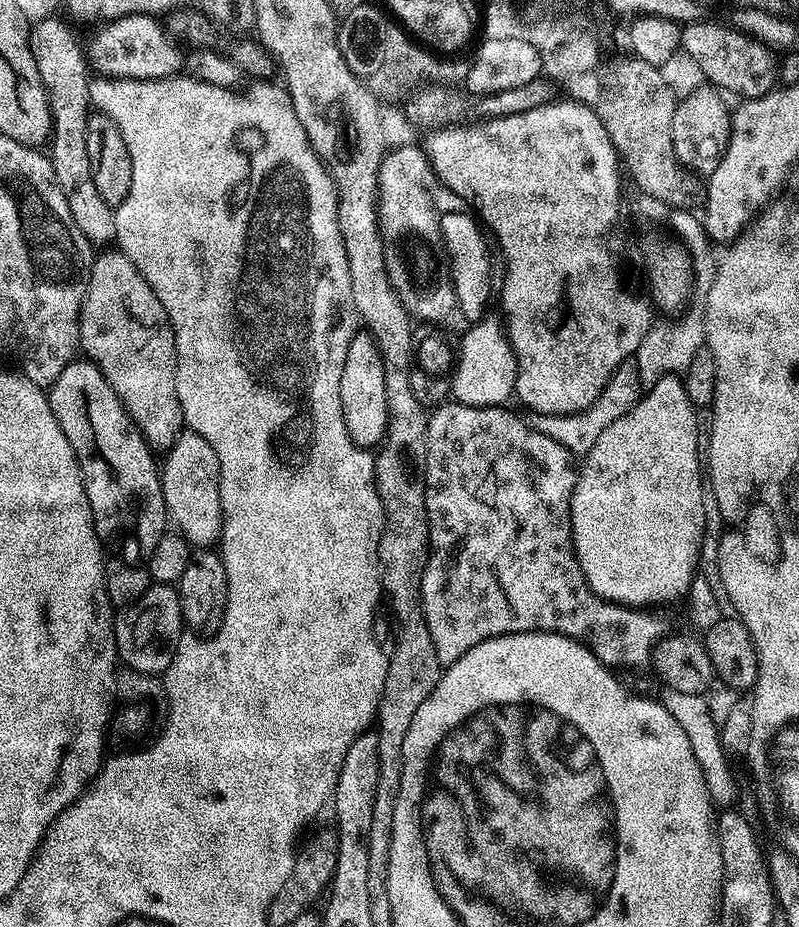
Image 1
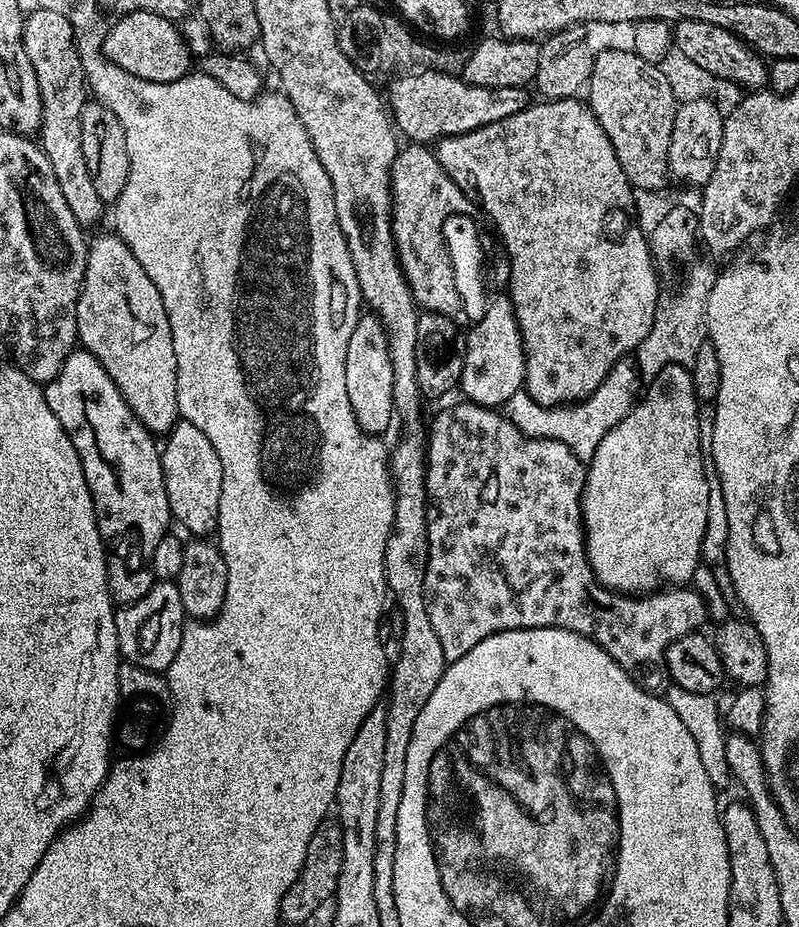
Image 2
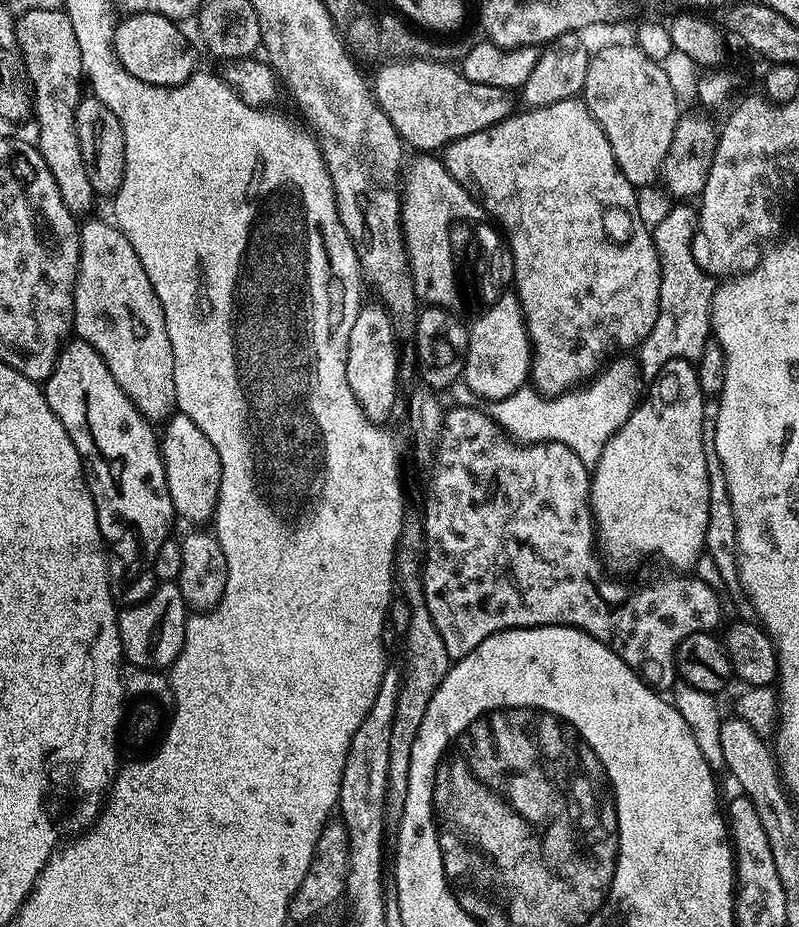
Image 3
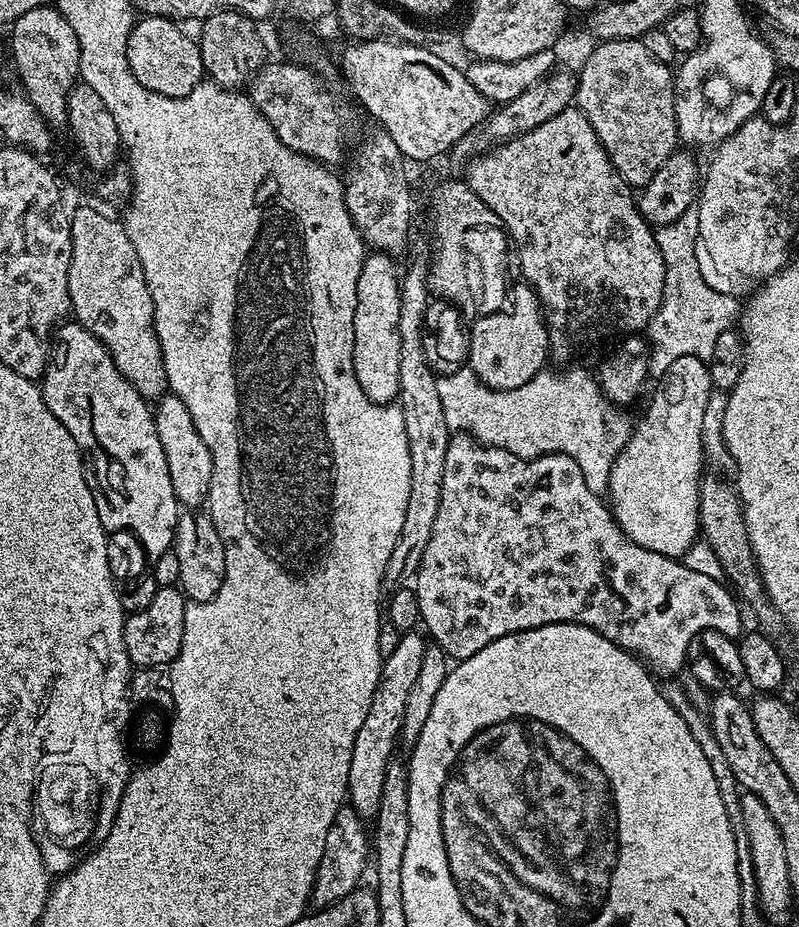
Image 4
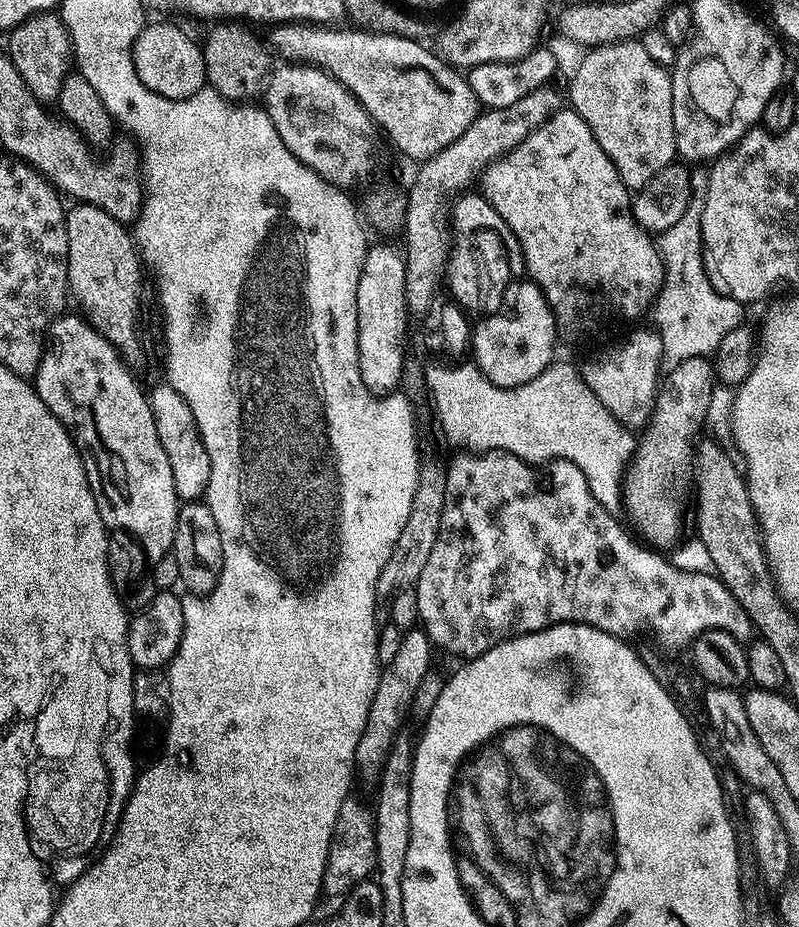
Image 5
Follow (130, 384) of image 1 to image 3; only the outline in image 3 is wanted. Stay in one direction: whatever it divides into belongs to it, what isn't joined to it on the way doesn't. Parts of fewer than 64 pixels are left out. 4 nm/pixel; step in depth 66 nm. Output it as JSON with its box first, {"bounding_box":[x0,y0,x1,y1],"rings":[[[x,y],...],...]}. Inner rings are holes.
{"bounding_box":[74,220,177,422],"rings":[[[88,220],[79,225],[80,261],[74,290],[74,332],[106,362],[114,382],[150,422],[167,421],[177,411],[174,390],[174,350],[166,334],[166,318],[134,254],[134,246],[115,223]]]}

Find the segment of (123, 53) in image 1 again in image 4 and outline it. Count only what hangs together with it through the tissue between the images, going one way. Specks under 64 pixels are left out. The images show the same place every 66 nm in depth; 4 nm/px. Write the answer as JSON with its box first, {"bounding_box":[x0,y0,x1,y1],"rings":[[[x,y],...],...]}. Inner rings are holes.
{"bounding_box":[128,15,206,98],"rings":[[[145,15],[137,19],[128,39],[128,65],[134,78],[138,78],[146,90],[154,90],[170,98],[190,94],[206,76],[199,43],[193,37],[191,40],[179,27],[181,25],[175,19],[167,16]]]}

